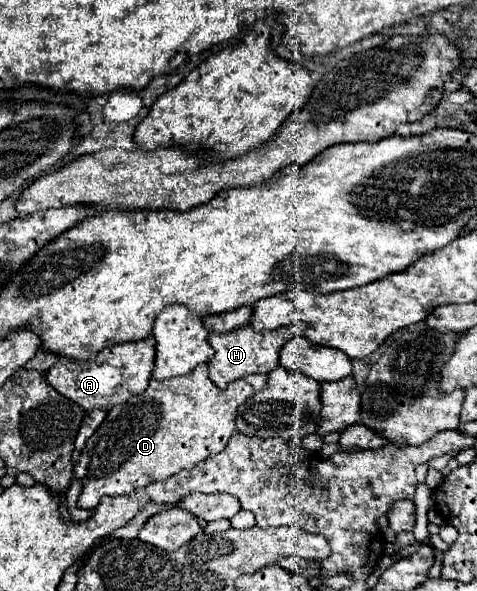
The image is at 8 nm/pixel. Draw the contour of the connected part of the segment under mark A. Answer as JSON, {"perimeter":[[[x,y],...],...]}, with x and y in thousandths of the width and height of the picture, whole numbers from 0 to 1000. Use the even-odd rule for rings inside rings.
{"perimeter":[[[302,572],[294,579],[260,579],[218,589],[214,616],[122,606],[122,613],[101,626],[96,643],[117,663],[147,673],[176,694],[231,694],[247,684],[260,684],[273,670],[294,667],[302,663],[302,657],[310,657],[314,633],[323,626],[323,589],[323,572]]]}

